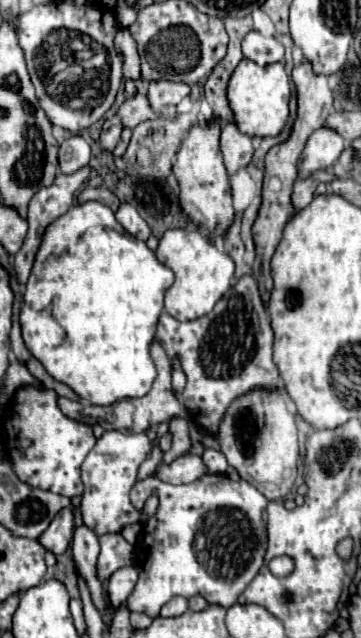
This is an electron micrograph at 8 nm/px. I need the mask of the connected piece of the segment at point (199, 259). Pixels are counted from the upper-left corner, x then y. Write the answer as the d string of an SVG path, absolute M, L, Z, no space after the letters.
M198 229L166 231L158 243L156 257L176 275L174 285L166 291L164 309L178 321L194 321L198 317L204 317L214 309L216 301L230 289L234 277L234 261Z

